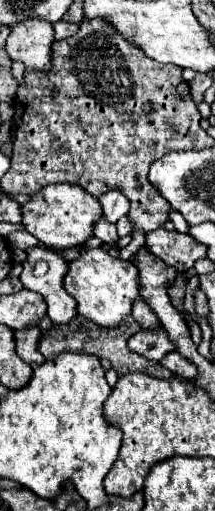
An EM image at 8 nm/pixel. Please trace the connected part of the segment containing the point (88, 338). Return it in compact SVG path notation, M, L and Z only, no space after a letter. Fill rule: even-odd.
M76 315L70 323L66 325L52 325L52 329L48 329L46 333L40 335L40 341L38 341L38 351L46 357L46 359L54 359L58 353L62 351L74 351L74 353L86 353L86 355L98 355L100 359L108 359L112 363L112 367L118 371L118 375L124 375L128 371L142 371L142 373L148 373L148 375L154 375L158 379L170 379L172 373L160 365L158 361L152 361L152 359L146 359L138 353L132 353L128 349L128 339L140 331L140 325L134 321L132 315L128 315L120 327L100 327L92 321L88 321L86 317L82 315Z

